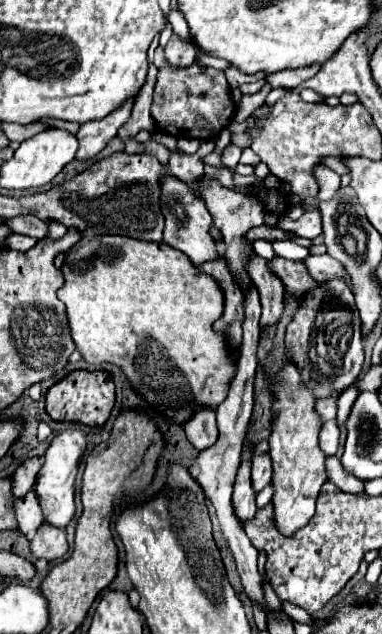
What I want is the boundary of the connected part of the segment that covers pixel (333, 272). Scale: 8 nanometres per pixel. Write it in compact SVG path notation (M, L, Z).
M310 254L305 258L305 266L309 270L309 274L317 280L317 282L327 282L329 278L341 278L345 280L345 284L353 290L353 284L347 276L345 266L341 266L337 260L333 260L329 254L312 255Z

